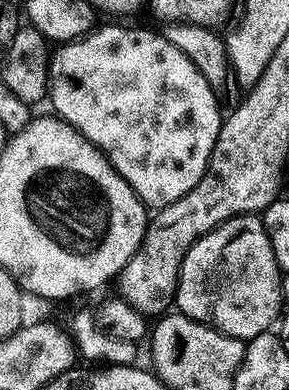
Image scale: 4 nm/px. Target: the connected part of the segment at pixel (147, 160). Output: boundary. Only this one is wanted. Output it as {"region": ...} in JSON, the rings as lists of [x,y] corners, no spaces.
{"region":[[[103,25],[92,28],[90,33],[58,46],[59,49],[49,57],[49,102],[53,108],[54,116],[74,127],[85,139],[89,139],[111,160],[111,166],[131,184],[143,204],[148,207],[162,207],[181,199],[182,196],[197,186],[197,183],[206,174],[210,155],[217,143],[219,129],[224,118],[219,115],[219,100],[217,94],[210,89],[205,75],[190,61],[177,47],[173,45],[162,32],[151,29],[126,29],[123,25]]]}

